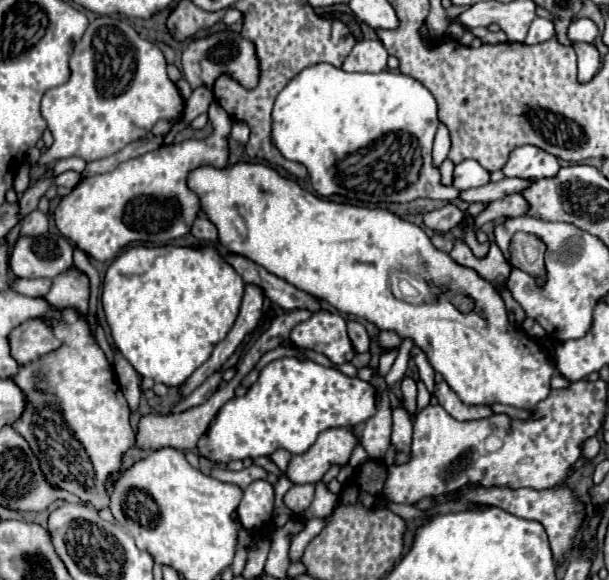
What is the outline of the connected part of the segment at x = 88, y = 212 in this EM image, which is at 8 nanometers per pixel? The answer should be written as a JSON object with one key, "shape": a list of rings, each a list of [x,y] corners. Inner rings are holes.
{"shape":[[[212,102],[208,118],[212,124],[212,134],[204,140],[184,140],[180,144],[160,146],[158,150],[118,164],[112,172],[82,178],[78,186],[60,200],[54,212],[58,230],[80,250],[100,262],[114,260],[132,242],[168,244],[170,240],[186,236],[192,228],[192,220],[196,220],[202,208],[200,198],[186,184],[188,174],[200,166],[228,166],[228,136],[232,120],[216,102]],[[128,204],[136,204],[130,214],[152,214],[152,232],[134,230],[132,226],[122,224],[122,214]]]}

